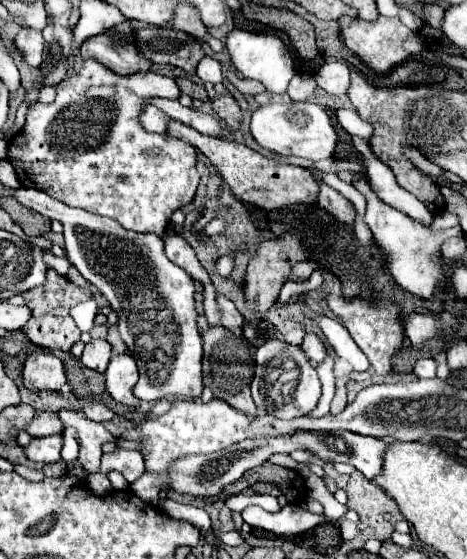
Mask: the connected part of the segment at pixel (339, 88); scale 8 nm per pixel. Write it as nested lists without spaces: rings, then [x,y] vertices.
[[[330,60],[316,72],[316,84],[330,96],[344,96],[350,88],[350,68],[342,60]]]

